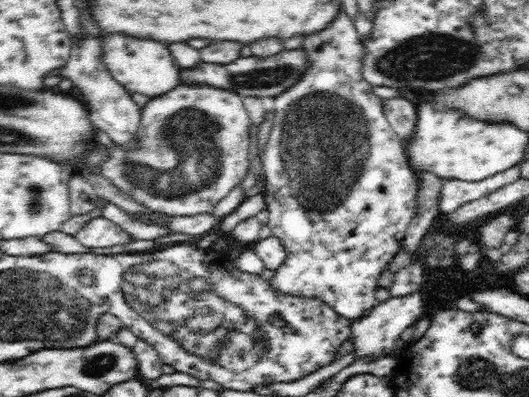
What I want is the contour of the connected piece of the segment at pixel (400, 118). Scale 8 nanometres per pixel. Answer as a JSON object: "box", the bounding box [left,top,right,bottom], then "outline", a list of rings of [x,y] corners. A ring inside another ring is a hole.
{"box":[382,98,417,140],"outline":[[[403,98],[382,99],[382,109],[394,131],[403,140],[413,132],[417,122],[417,107]]]}

